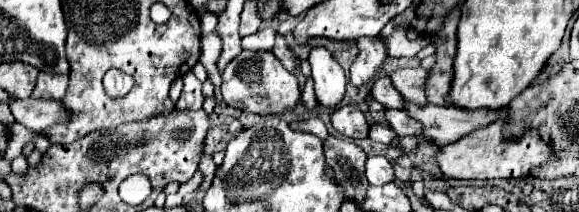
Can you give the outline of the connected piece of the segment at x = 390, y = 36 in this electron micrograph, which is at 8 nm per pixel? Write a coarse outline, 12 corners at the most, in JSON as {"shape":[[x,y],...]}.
{"shape":[[393,21],[381,29],[389,57],[415,57],[427,37],[409,41]]}

